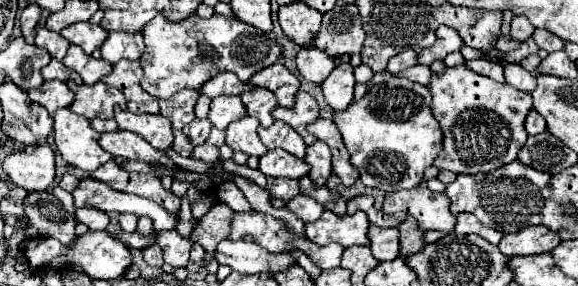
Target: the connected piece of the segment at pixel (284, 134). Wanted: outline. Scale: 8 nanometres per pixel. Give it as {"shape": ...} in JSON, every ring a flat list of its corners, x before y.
{"shape":[[275,122,271,128,263,128,259,126,259,138,261,142,269,148,269,150,275,150,275,148,283,148,287,150,289,154,297,156,297,158,303,158,305,156,305,142,303,138,299,138,299,134,295,130,291,130,291,126,285,126,285,122]]}

